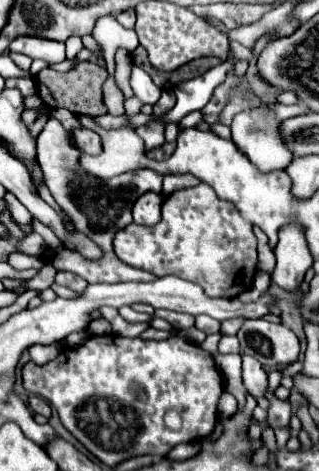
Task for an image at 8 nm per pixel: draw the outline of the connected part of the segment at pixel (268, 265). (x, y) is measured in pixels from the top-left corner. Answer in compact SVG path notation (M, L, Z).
M257 226L253 227L255 236L257 237L258 263L257 269L268 274L274 270L276 259L273 250L268 244L268 237Z

